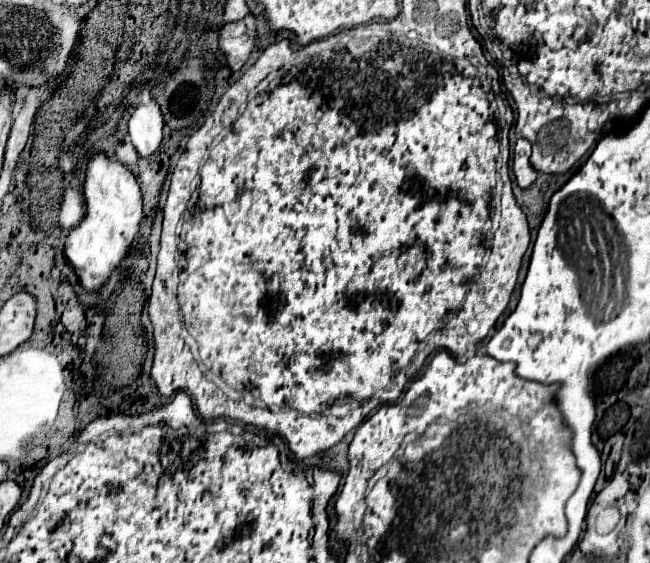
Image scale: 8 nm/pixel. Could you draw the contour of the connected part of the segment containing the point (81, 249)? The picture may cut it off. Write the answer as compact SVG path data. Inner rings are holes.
M98 153L90 159L84 183L86 197L86 217L78 227L66 237L64 253L72 263L80 283L86 291L100 291L108 279L116 273L118 265L128 257L130 245L142 243L140 223L144 217L142 211L142 193L136 177L118 161L112 161L104 153Z

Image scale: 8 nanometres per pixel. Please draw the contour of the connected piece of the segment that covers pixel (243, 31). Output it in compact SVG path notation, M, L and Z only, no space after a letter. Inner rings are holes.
M248 15L246 19L226 23L220 29L220 49L226 55L226 65L232 71L242 71L250 53L258 47L256 27L258 19L254 15Z

